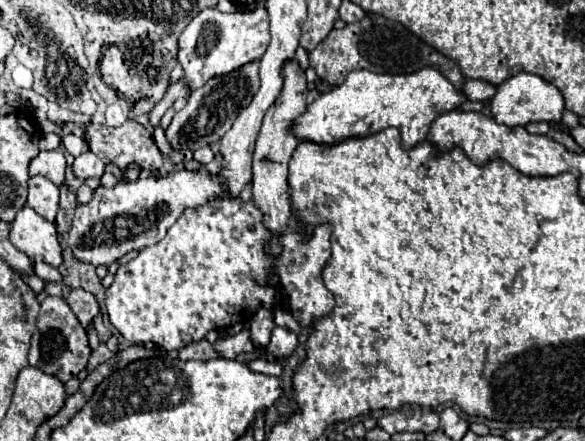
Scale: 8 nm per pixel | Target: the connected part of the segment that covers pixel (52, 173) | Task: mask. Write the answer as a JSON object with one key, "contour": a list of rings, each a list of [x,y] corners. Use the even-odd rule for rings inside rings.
{"contour":[[[60,150],[52,152],[40,152],[32,162],[30,162],[30,176],[42,174],[50,178],[56,186],[64,182],[64,170],[66,170],[66,160]]]}

